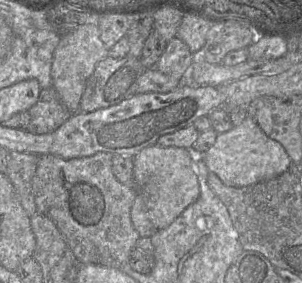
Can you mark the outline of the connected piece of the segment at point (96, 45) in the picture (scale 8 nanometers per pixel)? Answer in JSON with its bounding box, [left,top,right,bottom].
[51,22,109,114]

